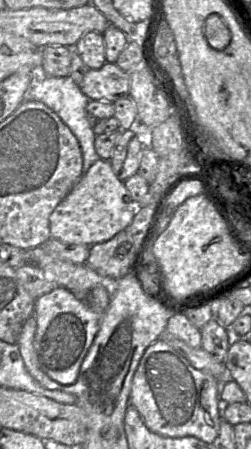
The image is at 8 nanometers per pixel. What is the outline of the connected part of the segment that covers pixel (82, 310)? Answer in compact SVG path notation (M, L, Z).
M101 286L90 291L87 301L79 300L64 287L56 287L36 299L34 348L39 367L47 376L62 385L70 385L77 380L80 366L100 329L108 306L108 292Z

